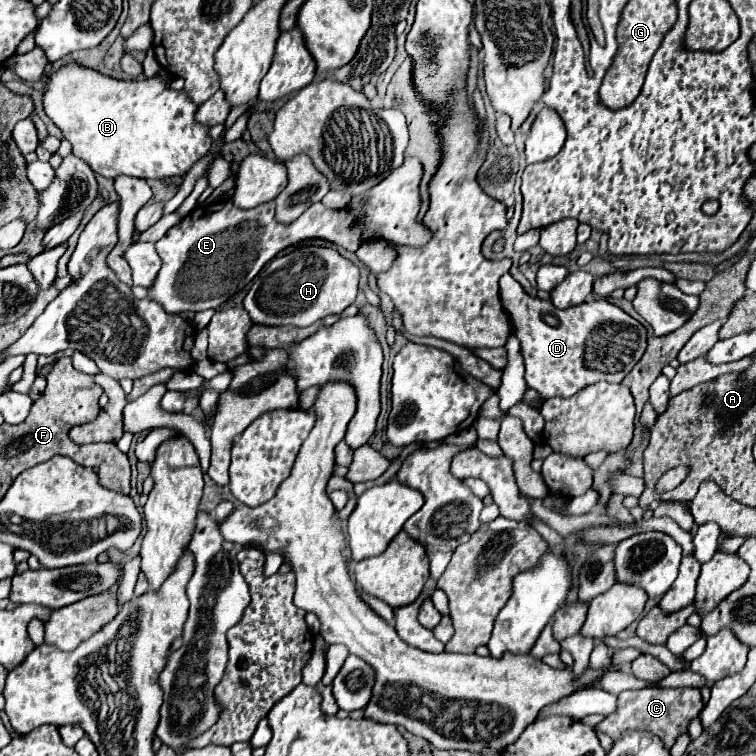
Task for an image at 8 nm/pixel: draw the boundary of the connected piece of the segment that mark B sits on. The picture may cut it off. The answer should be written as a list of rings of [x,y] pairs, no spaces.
[[[78,64],[62,66],[46,82],[44,110],[72,144],[72,154],[88,162],[88,166],[106,178],[120,174],[138,178],[166,178],[186,174],[212,146],[208,126],[194,122],[196,106],[184,90],[172,90],[160,74],[146,80],[114,80]]]

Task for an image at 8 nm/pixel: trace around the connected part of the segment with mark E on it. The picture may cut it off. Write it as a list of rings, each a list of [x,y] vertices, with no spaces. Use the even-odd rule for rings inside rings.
[[[408,158],[400,168],[384,178],[384,182],[356,196],[350,206],[342,210],[330,210],[318,202],[290,224],[278,224],[274,220],[272,202],[252,210],[236,210],[232,200],[218,200],[198,206],[156,242],[162,268],[148,288],[148,298],[158,302],[168,314],[218,308],[236,292],[246,288],[262,270],[262,266],[280,250],[308,238],[324,238],[350,252],[356,252],[364,240],[374,236],[412,248],[424,246],[430,242],[432,232],[422,220],[418,220],[422,206],[420,180],[422,164],[416,158]]]

